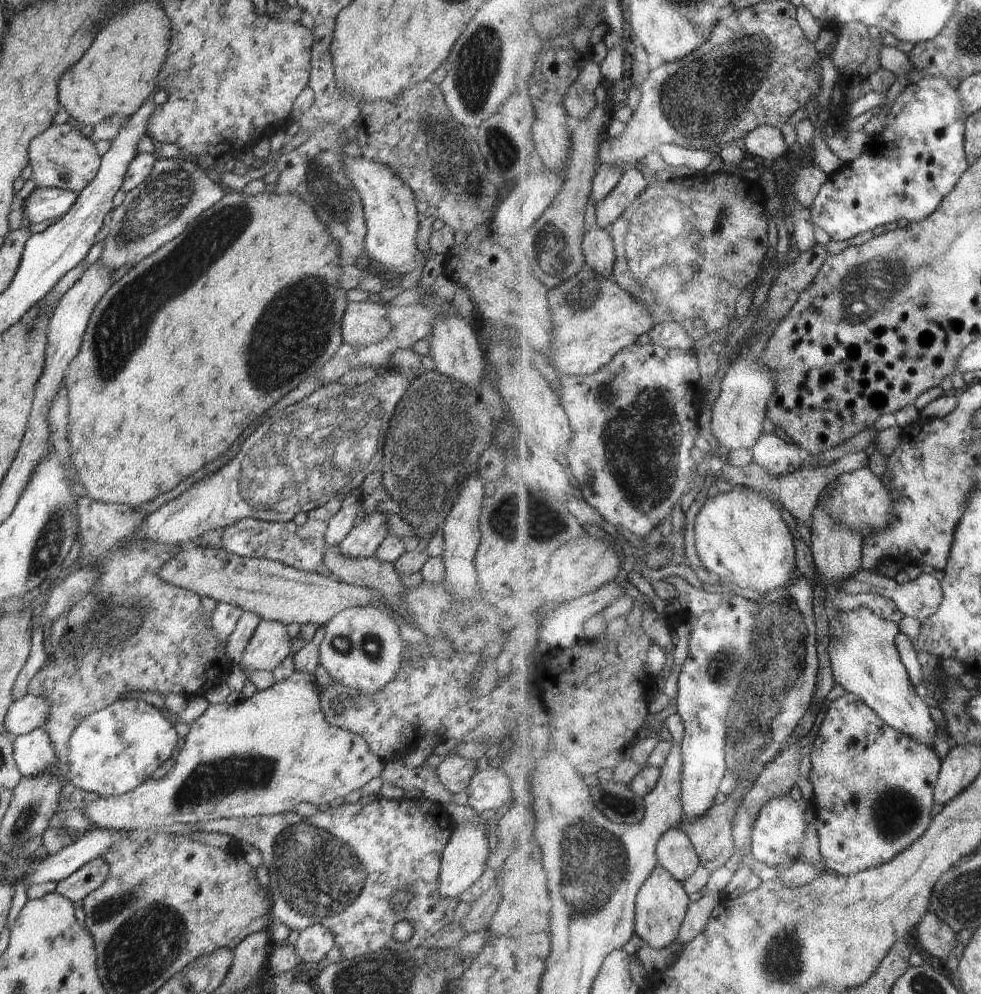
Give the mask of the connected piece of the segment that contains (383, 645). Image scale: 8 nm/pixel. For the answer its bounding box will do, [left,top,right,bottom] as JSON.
[318,606,406,696]

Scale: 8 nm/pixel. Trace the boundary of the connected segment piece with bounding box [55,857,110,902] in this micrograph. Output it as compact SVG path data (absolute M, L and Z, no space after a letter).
M96 857L81 866L68 878L61 880L55 892L72 902L82 900L104 884L109 872L108 864L102 858Z

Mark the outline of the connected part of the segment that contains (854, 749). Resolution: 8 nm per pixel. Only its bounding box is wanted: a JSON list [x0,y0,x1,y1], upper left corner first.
[810,692,944,876]

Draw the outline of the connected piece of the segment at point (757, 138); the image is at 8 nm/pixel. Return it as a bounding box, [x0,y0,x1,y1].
[745,125,789,161]

